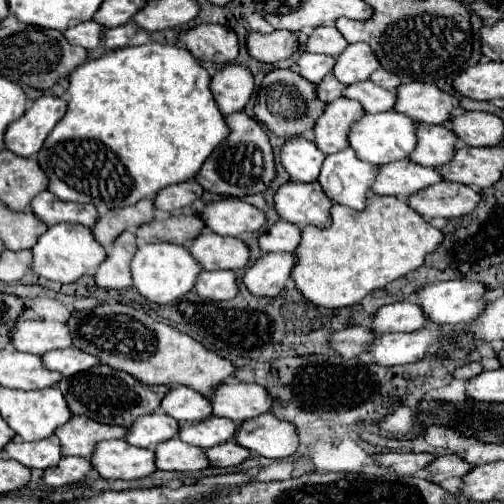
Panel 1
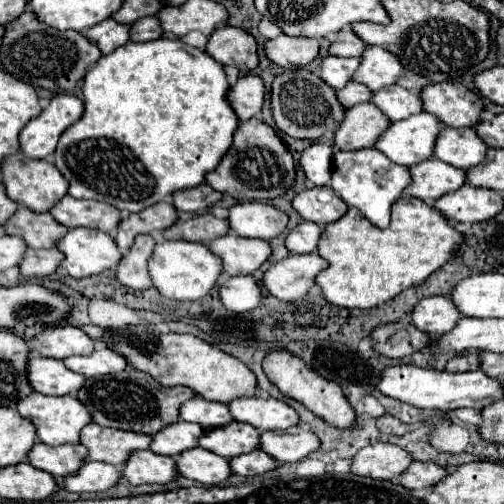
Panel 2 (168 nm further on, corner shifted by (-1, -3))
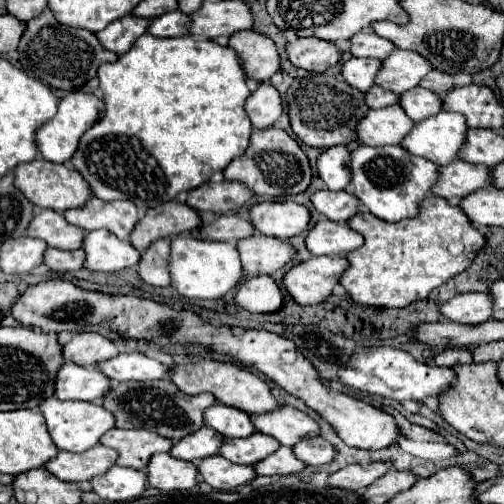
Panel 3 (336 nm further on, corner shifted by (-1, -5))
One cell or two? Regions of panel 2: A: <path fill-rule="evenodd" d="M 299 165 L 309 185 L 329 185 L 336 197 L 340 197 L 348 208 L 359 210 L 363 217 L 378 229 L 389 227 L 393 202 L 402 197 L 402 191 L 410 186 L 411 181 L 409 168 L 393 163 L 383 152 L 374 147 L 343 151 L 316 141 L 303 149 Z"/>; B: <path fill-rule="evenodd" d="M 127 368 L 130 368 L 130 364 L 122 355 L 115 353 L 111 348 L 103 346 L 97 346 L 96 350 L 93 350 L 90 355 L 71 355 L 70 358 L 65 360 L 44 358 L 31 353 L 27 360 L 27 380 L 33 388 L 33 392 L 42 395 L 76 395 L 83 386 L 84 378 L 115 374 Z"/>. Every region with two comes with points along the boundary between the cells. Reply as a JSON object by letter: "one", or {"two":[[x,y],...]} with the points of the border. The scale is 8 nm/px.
{"A":{"two":[[333,149],[331,152],[329,184]]},"B":{"two":[[63,360],[62,362],[69,369],[78,372],[84,377]]}}

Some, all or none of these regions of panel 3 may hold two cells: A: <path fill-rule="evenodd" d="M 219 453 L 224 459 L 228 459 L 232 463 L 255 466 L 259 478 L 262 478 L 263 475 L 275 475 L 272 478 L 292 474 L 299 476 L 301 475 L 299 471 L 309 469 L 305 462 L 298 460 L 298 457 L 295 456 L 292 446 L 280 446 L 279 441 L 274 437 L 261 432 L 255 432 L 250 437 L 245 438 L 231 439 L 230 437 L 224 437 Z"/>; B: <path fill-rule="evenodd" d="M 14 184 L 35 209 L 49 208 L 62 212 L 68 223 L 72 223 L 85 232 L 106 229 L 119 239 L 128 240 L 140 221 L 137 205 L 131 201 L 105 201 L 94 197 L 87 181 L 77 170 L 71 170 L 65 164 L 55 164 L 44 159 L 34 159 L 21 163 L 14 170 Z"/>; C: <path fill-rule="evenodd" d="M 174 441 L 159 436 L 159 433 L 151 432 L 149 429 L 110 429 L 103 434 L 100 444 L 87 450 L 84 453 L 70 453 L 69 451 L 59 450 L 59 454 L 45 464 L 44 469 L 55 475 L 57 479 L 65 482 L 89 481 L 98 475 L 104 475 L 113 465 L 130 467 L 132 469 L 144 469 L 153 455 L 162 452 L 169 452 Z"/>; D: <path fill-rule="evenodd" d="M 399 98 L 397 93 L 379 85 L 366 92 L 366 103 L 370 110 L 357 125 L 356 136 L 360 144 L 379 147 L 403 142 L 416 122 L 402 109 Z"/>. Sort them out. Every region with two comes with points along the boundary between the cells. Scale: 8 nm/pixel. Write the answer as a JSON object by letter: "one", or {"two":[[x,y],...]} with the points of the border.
{"A":{"two":[[279,445],[271,454],[253,465]]},"B":{"two":[[93,196],[83,206],[67,208],[63,213]]},"C":{"two":[[100,444],[109,446],[117,452],[116,463]]},"D":{"two":[[398,104],[384,107],[370,109]]}}

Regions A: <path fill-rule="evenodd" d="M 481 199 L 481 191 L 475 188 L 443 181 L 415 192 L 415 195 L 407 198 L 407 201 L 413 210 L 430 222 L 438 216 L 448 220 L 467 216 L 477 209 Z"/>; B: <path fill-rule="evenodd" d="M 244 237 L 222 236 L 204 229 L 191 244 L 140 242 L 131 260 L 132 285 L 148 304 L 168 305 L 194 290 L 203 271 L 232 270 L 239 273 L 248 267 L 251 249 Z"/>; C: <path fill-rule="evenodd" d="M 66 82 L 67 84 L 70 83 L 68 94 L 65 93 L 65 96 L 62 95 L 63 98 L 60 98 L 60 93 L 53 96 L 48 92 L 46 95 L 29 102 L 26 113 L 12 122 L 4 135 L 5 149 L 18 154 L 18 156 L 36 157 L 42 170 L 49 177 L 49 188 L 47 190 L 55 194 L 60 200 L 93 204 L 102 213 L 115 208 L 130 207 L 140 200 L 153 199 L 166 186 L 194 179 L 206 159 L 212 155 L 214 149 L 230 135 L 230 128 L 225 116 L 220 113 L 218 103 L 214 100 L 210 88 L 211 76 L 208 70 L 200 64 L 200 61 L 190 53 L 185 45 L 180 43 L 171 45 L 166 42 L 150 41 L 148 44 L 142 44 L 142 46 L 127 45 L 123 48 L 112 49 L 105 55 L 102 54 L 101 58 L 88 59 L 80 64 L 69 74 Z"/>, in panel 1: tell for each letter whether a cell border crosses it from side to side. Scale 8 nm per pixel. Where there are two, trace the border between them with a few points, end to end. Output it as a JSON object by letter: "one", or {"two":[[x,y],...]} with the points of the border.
{"A":"one","B":{"two":[[187,245],[191,255],[204,270]]},"C":{"two":[[65,95],[66,111],[45,137],[44,143],[36,156]]}}

